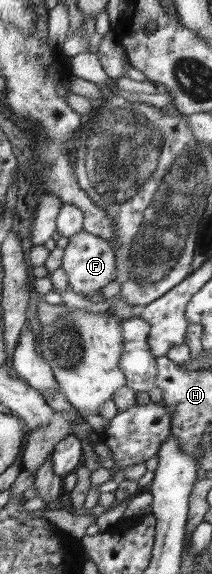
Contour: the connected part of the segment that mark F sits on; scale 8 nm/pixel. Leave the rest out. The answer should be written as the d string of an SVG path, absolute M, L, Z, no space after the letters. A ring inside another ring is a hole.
M82 230L69 238L69 243L63 252L61 267L68 276L68 285L71 290L83 294L83 296L97 296L98 292L104 291L103 288L116 281L117 256L115 248L107 240Z

